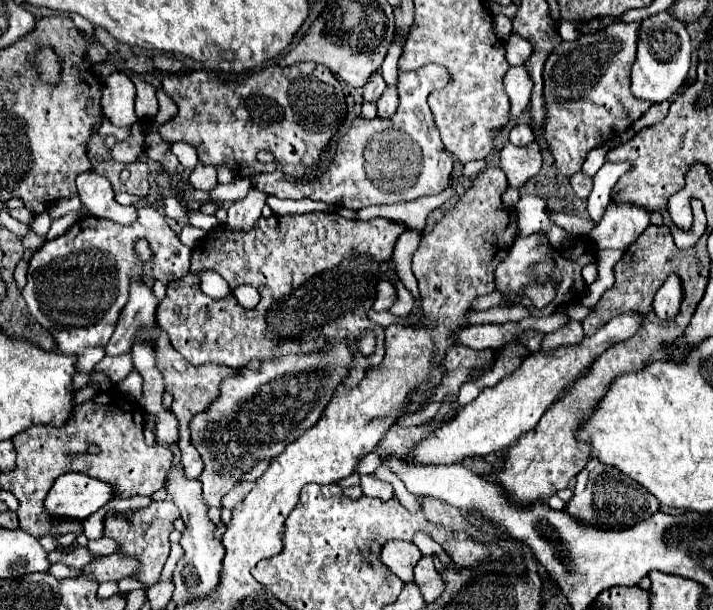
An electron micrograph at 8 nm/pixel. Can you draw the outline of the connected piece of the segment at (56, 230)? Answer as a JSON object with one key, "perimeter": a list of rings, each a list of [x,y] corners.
{"perimeter":[[[76,211],[76,213],[68,213],[68,215],[60,217],[60,219],[53,220],[48,235],[46,235],[46,239],[50,241],[50,239],[54,239],[54,237],[64,235],[64,233],[66,233],[66,231],[80,219],[80,215],[82,215],[82,213]]]}

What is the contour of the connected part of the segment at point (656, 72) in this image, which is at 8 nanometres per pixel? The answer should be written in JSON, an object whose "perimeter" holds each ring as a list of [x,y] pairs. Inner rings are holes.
{"perimeter":[[[668,11],[646,17],[638,29],[638,53],[632,67],[632,93],[638,99],[660,103],[670,99],[688,75],[692,44],[686,25],[674,19]]]}

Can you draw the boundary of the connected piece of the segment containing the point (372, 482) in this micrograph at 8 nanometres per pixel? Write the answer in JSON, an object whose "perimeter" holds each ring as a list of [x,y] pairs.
{"perimeter":[[[362,475],[360,477],[360,489],[366,497],[378,497],[378,499],[390,499],[394,495],[394,489],[390,483],[384,483],[376,479],[374,475]]]}

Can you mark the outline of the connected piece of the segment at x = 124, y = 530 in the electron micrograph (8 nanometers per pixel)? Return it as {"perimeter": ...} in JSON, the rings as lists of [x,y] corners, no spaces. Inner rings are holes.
{"perimeter":[[[166,499],[166,501],[158,501],[158,503],[150,503],[146,509],[140,509],[136,513],[124,513],[122,517],[114,517],[114,515],[108,515],[106,517],[106,531],[104,535],[106,537],[112,537],[120,543],[120,549],[118,553],[122,555],[134,555],[140,559],[142,567],[140,567],[140,573],[136,575],[140,581],[144,581],[148,587],[152,587],[158,577],[160,577],[160,571],[166,563],[166,557],[170,553],[170,541],[168,541],[168,535],[172,531],[172,519],[178,519],[178,507]]]}

